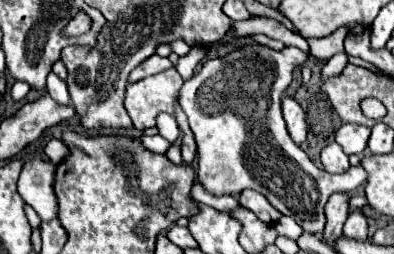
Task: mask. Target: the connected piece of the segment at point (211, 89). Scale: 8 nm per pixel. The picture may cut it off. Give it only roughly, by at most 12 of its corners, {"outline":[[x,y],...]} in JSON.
{"outline":[[255,44],[255,72],[193,74],[179,102],[209,194],[253,188],[321,238],[359,164],[319,170],[281,116],[309,54]]}

